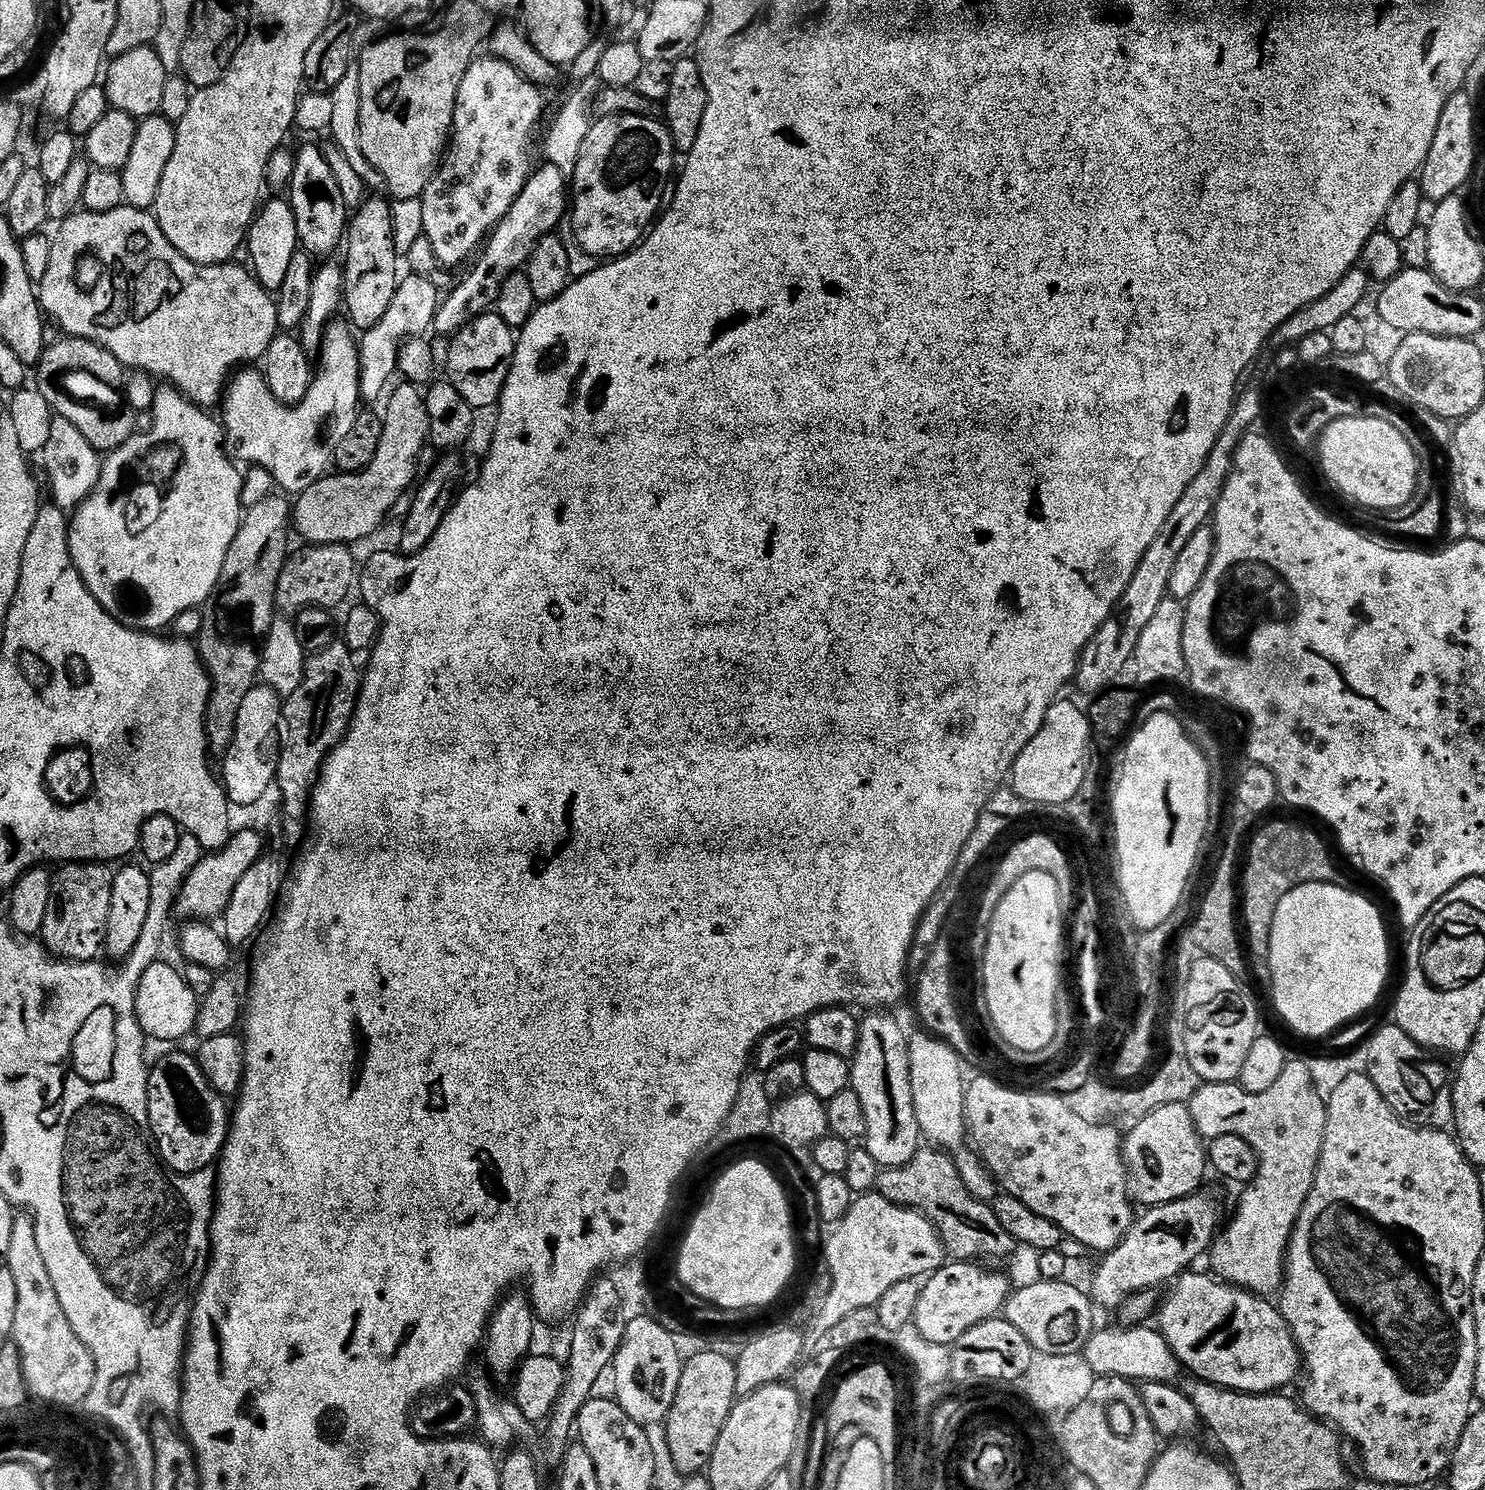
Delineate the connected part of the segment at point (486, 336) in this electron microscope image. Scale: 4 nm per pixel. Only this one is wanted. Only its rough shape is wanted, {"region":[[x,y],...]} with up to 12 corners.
{"region":[[489,310],[451,337],[450,368],[495,401],[518,332]]}

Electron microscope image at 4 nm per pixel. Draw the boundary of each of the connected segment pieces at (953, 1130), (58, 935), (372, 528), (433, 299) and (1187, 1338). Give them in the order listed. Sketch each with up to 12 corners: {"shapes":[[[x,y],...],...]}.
{"shapes":[[[911,1037],[921,1133],[985,1202],[998,1184],[971,1147],[961,1053]],[[68,862],[52,881],[43,943],[95,961],[107,942],[113,869]],[[404,384],[363,472],[329,474],[294,504],[309,545],[372,536],[417,483],[432,413]],[[410,274],[363,333],[360,392],[376,400],[405,345],[435,325],[442,291]],[[1189,1270],[1158,1308],[1185,1369],[1272,1394],[1302,1372],[1279,1307]]]}

